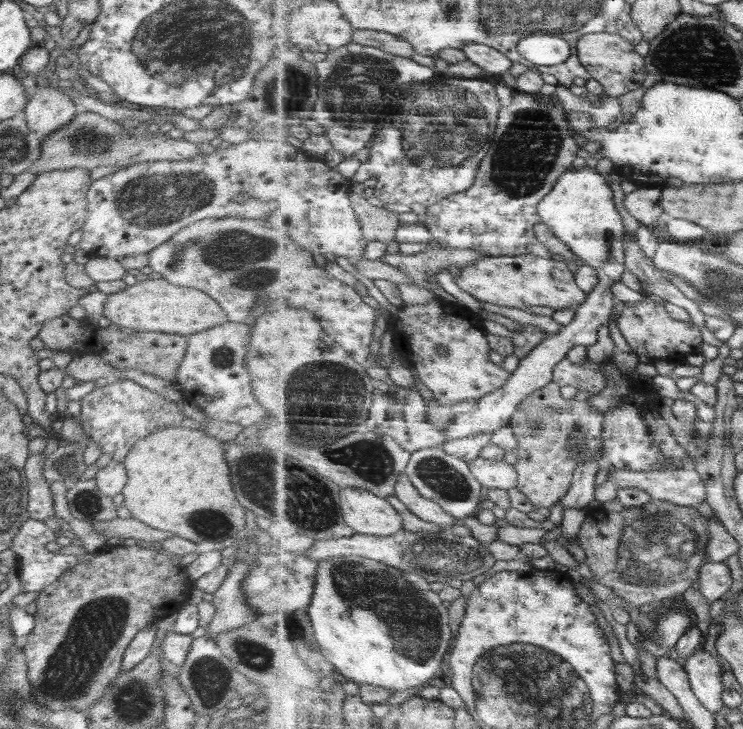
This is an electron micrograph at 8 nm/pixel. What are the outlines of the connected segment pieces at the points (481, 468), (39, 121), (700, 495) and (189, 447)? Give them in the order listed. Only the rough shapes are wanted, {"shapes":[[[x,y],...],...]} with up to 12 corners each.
{"shapes":[[[506,460],[470,462],[488,489],[516,488],[520,474]],[[49,86],[36,87],[23,112],[46,138],[80,109]],[[693,467],[665,471],[615,468],[620,489],[693,507],[708,487]],[[160,428],[124,458],[122,506],[196,544],[247,532],[222,441]]]}

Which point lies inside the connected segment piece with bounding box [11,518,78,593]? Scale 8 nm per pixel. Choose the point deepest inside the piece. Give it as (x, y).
(38, 567)

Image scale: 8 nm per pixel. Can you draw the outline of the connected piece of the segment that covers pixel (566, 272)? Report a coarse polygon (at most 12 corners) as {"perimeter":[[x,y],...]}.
{"perimeter":[[490,256],[456,283],[478,300],[577,310],[564,258]]}

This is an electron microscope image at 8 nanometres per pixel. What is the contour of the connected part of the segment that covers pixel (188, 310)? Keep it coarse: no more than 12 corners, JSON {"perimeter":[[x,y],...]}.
{"perimeter":[[159,276],[108,294],[104,316],[186,338],[229,321],[204,291]]}

